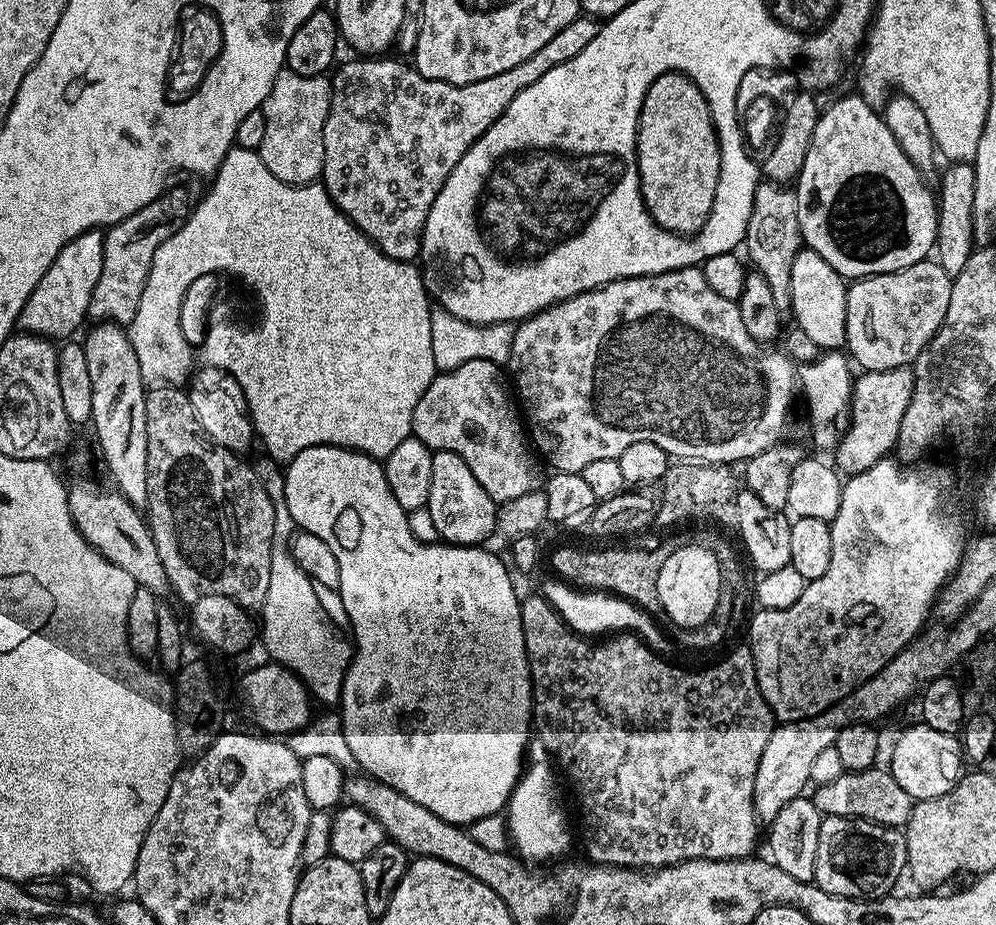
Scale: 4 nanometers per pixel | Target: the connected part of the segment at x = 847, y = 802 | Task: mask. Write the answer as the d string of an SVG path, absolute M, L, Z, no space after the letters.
M873 766L861 772L843 772L834 782L815 789L814 799L818 810L824 816L850 816L854 820L869 820L885 824L887 828L903 829L912 813L913 799L892 777L891 771Z

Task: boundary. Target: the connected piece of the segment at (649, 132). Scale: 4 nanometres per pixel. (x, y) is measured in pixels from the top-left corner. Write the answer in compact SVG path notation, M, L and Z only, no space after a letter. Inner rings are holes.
M667 72L651 83L643 98L636 131L636 164L644 207L656 224L676 235L692 235L705 224L717 193L721 168L720 143L713 126L709 104L701 88L681 72Z

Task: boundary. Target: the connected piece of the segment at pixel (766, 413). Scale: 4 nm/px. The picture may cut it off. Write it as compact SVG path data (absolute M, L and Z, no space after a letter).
M703 267L615 280L602 285L601 288L579 292L574 298L566 298L529 320L521 320L515 325L515 329L506 372L518 397L530 443L539 459L547 467L549 464L552 472L581 472L586 470L586 466L590 466L590 462L598 462L602 458L619 460L622 450L626 450L626 446L632 445L633 442L654 442L654 446L662 446L662 450L666 450L669 457L679 458L684 462L729 466L746 462L762 454L767 448L774 448L781 443L783 436L780 435L788 424L788 403L792 400L793 361L789 360L783 351L769 350L754 338L750 338L746 326L742 326L739 303L714 294L714 290L706 286Z

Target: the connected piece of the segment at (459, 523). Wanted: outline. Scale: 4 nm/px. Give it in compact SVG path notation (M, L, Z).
M453 452L432 453L430 466L430 498L426 505L430 518L438 530L440 540L445 544L470 544L480 546L488 535L496 532L496 513L498 505L492 501L490 494L482 490L478 478L470 471L470 466Z

